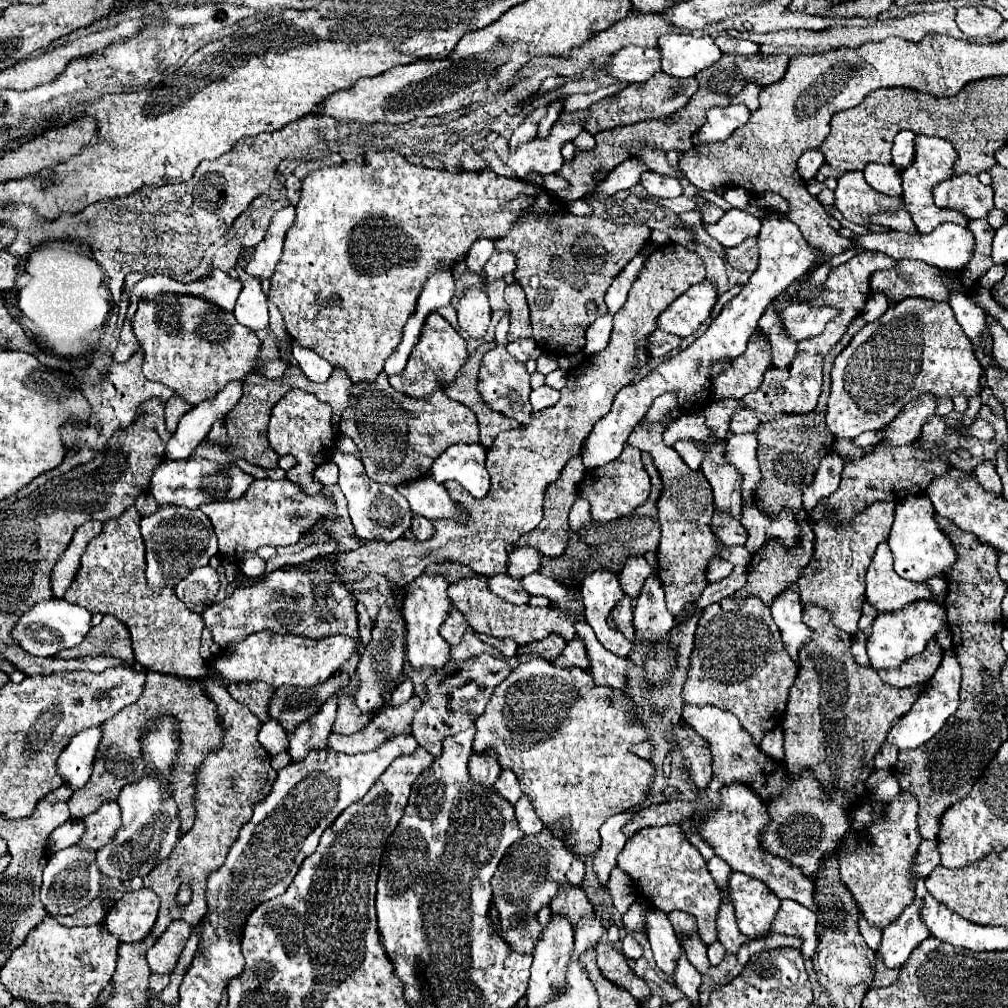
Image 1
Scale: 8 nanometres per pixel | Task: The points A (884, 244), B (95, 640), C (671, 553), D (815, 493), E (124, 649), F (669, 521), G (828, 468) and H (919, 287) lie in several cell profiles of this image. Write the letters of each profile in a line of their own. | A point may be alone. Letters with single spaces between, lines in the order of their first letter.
A
B E
C F
D G
H

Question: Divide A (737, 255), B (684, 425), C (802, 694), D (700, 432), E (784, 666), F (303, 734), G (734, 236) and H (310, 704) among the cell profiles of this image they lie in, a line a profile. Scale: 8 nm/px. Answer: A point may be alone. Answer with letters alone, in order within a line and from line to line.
A
B D
C
E
F
G
H

